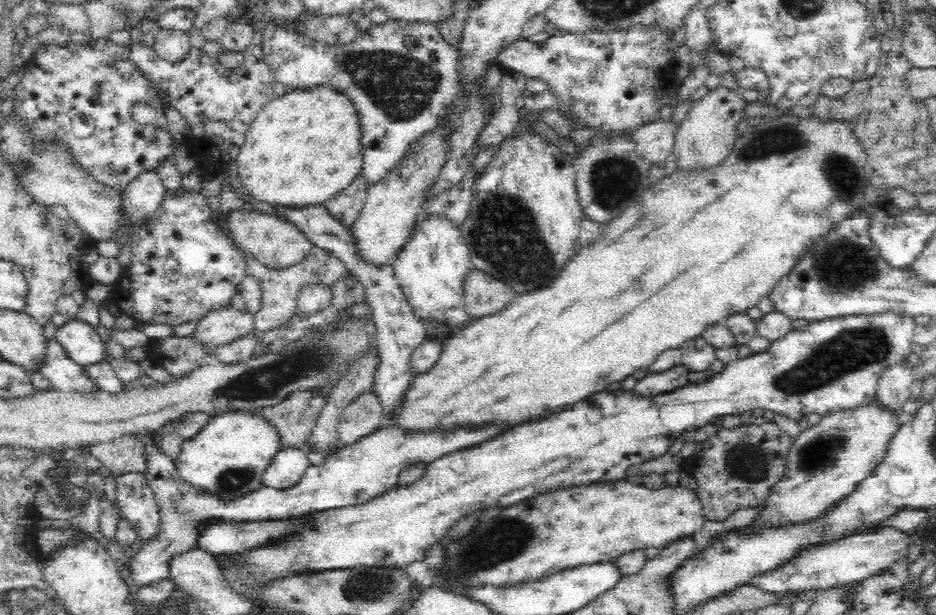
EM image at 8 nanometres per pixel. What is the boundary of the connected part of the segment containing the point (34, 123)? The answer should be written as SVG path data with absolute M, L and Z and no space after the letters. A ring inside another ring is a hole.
M105 38L88 44L68 42L64 48L40 45L33 54L35 66L23 66L24 75L14 88L14 112L26 119L36 139L58 135L68 143L76 161L88 170L99 183L110 189L123 191L140 174L153 171L157 162L172 160L176 141L169 134L162 92L148 83L136 65L130 61L130 46L118 46ZM82 116L92 120L94 130L90 136L79 138L74 132L74 118Z

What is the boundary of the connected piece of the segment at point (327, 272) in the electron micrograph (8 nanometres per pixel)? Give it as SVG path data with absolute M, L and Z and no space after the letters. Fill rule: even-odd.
M313 245L308 256L302 262L288 266L288 268L276 270L266 268L247 253L245 254L245 261L247 276L251 276L256 280L261 290L260 308L255 312L255 328L258 332L262 332L262 334L279 328L292 320L292 316L295 316L297 294L303 286L310 283L329 286L335 283L343 275L345 270L345 265L340 259L330 257L327 250L316 245Z

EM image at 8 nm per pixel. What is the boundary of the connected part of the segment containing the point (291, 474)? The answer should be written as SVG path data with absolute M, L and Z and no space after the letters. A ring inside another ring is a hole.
M281 447L264 471L262 482L268 487L285 489L301 479L311 465L303 449Z

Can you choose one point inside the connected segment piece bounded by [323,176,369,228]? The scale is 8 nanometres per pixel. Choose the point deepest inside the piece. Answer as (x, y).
(345, 206)

